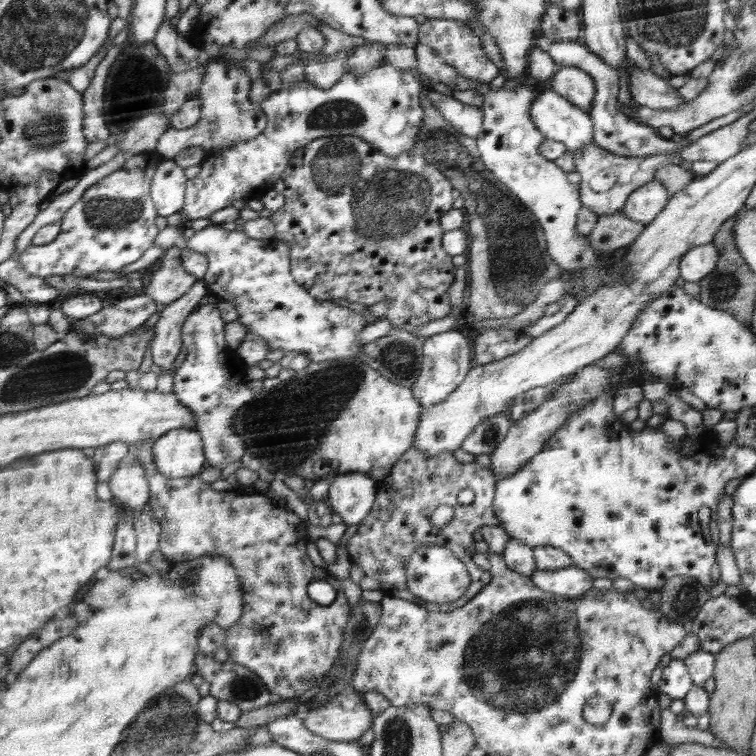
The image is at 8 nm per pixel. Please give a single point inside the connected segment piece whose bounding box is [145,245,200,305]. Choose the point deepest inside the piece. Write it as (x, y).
(173, 281)

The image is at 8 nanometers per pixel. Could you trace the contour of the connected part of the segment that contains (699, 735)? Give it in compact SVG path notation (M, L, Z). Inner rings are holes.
M664 709L664 712L662 712L662 726L660 726L660 732L662 732L660 736L663 742L668 742L670 745L693 742L714 748L731 748L728 744L724 744L722 740L716 740L710 729L701 730L697 726L687 727L682 719L683 715L674 714L671 710Z

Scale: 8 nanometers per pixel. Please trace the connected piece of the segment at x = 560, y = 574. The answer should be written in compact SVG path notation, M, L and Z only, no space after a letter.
M574 565L556 570L536 569L530 577L540 589L572 598L580 598L580 595L588 594L592 582L595 582L595 578L590 573Z

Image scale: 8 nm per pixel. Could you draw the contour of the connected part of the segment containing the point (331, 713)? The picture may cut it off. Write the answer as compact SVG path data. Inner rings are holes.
M342 692L336 699L322 708L308 710L304 718L304 727L310 732L323 736L332 741L358 740L368 728L372 728L375 722L375 713L367 707L361 695L352 692Z

